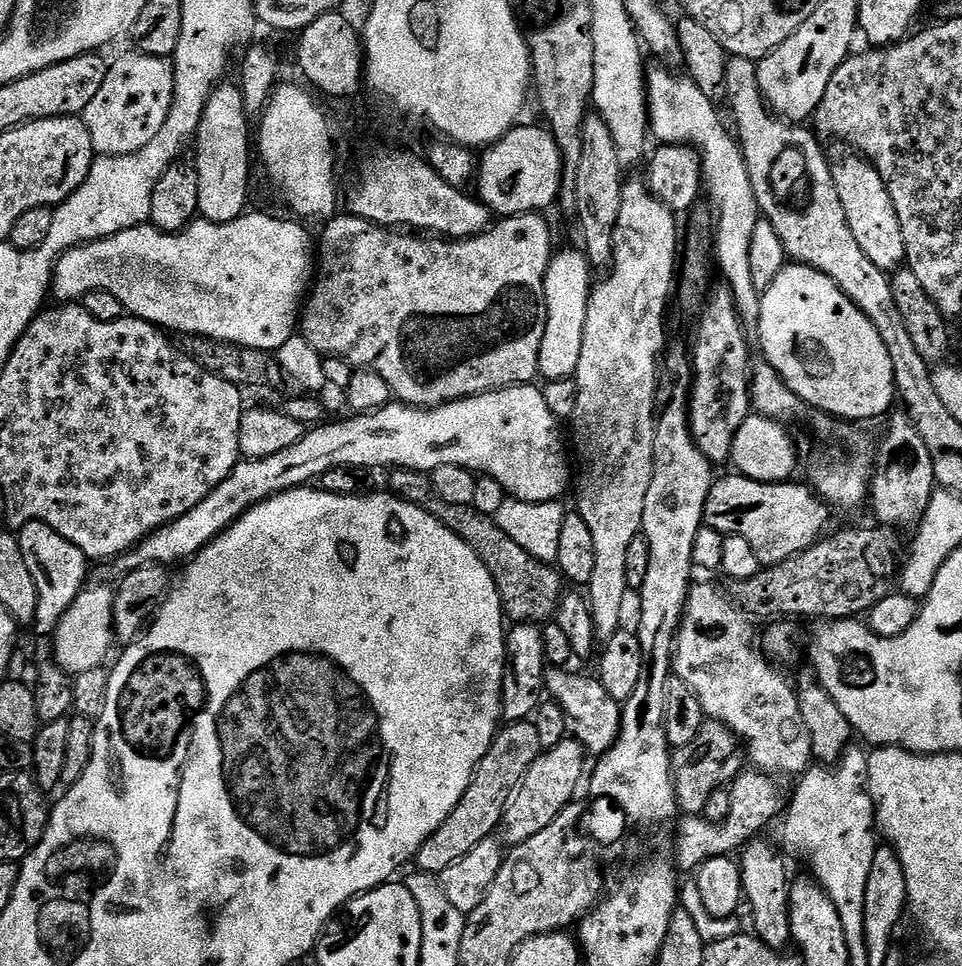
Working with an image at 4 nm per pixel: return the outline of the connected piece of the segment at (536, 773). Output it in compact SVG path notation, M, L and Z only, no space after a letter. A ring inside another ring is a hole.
M565 738L558 742L558 746L541 751L530 770L526 770L516 795L504 807L502 840L505 845L515 846L526 842L526 838L534 838L538 830L546 830L546 826L550 826L550 822L558 818L561 810L577 799L576 791L582 788L582 781L586 776L584 760L586 761L584 747L571 738Z

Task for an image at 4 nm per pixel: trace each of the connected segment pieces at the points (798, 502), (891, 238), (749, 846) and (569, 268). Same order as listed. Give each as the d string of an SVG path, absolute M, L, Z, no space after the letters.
M731 475L724 476L721 480L720 477L713 479L712 489L708 492L704 507L704 524L718 530L725 537L746 538L746 542L750 542L750 547L754 549L754 554L758 554L760 565L767 566L786 562L786 558L796 556L808 548L813 548L829 531L829 529L827 530L829 505L825 504L807 483L804 483L805 485L796 484L797 482L767 484L749 476Z
M859 154L848 155L852 156L833 159L831 165L834 186L838 190L842 210L846 210L846 222L850 226L850 234L854 234L862 254L866 254L866 258L870 258L874 266L891 274L906 260L906 242L902 226L898 222L898 210L894 210L890 190L886 190L886 182L882 182L876 167Z
M753 838L744 845L738 856L740 873L742 874L742 886L744 887L744 900L746 908L752 911L751 931L766 946L777 950L787 949L787 944L793 943L792 927L790 926L790 894L792 893L793 881L788 880L788 868L784 865L782 857L776 853L776 848L764 838Z
M583 251L560 252L553 255L546 270L544 279L544 301L546 302L546 330L542 334L542 350L538 350L539 375L545 381L567 380L575 377L578 370L578 358L582 358L582 330L586 324L586 310L588 309L588 294L594 287L594 279L590 273L590 265Z

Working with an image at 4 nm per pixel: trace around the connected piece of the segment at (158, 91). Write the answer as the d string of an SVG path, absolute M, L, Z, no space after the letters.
M135 50L129 52L129 56L120 56L109 63L102 90L98 90L82 113L92 139L92 151L104 158L141 152L145 143L160 133L176 100L173 61Z

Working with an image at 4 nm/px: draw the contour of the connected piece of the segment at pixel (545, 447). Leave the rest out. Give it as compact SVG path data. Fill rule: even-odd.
M535 383L530 384L514 384L511 388L496 388L493 392L483 392L477 396L467 396L461 400L452 400L449 404L440 404L436 408L415 408L413 404L401 404L399 402L389 402L374 409L372 412L363 414L349 415L349 420L336 420L333 424L327 422L317 423L315 426L309 427L305 431L302 438L298 438L298 442L294 442L294 446L286 446L286 450L278 450L278 454L270 454L270 458L262 458L261 460L246 460L241 458L234 466L234 470L230 470L230 474L218 486L214 486L214 490L210 490L210 494L206 494L206 498L202 498L202 502L198 502L198 506L194 506L192 510L186 510L186 514L182 514L178 518L174 518L166 526L162 526L158 530L154 530L145 540L141 540L131 552L124 553L119 557L118 565L124 574L135 573L138 568L147 568L149 566L169 566L168 564L176 564L187 562L203 550L211 540L215 540L217 536L221 536L223 532L233 524L237 518L243 516L245 512L249 512L256 504L260 504L263 500L269 500L272 496L290 490L291 488L303 488L311 485L313 482L319 481L321 476L325 476L330 470L335 468L355 468L357 470L365 470L364 468L388 468L387 470L395 470L397 468L409 468L415 472L423 472L431 474L438 466L462 466L468 468L473 474L483 474L494 478L499 482L505 490L505 493L513 500L521 500L522 502L550 502L551 500L559 501L560 495L564 491L569 491L570 480L568 484L568 460L570 464L570 452L566 447L566 436L560 433L562 428L561 421L557 420L556 415L550 410L550 406L546 406L546 398L543 391L537 387Z

